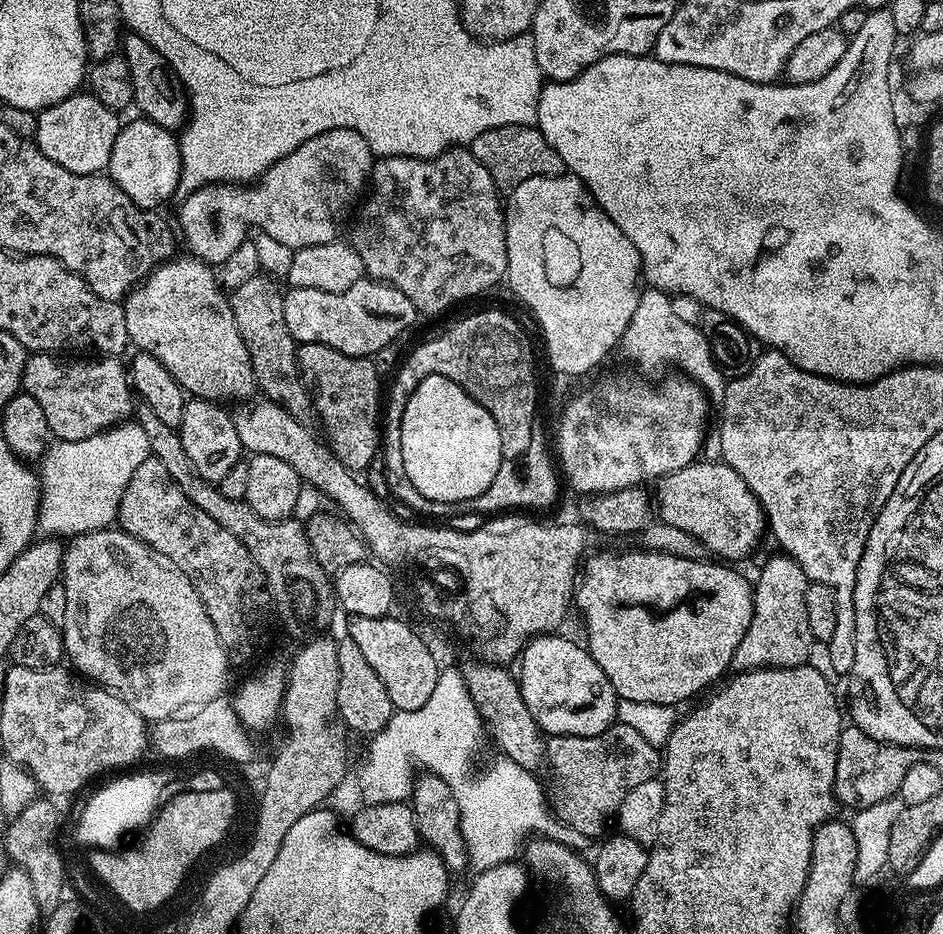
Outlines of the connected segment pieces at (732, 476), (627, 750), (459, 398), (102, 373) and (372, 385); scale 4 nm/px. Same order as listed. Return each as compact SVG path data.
M703 460L659 477L654 484L654 508L659 519L698 538L713 557L724 562L736 562L732 560L750 555L756 543L766 536L764 507L731 466Z
M617 722L602 730L602 734L593 736L548 736L547 768L552 775L550 807L556 819L578 830L578 834L600 838L609 831L607 820L615 817L622 806L622 798L626 798L634 786L661 775L662 752L650 746L638 730Z
M427 376L418 382L418 390L410 394L410 402L406 402L402 414L402 466L418 494L446 503L478 498L490 486L504 460L502 438L494 418L485 408L478 406L462 386L441 376Z
M37 352L29 355L22 374L23 391L42 402L48 431L57 441L90 438L133 415L134 393L123 359L115 356L76 358L73 364L68 360L71 359L51 352Z
M301 344L296 349L296 360L300 364L300 374L312 394L314 412L318 424L324 427L326 444L336 457L354 474L363 473L378 456L382 444L382 375L375 369L367 356L347 356L325 344Z

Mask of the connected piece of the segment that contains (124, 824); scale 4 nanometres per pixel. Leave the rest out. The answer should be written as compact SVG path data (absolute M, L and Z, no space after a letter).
M146 772L132 774L114 780L102 787L83 808L78 820L79 840L98 850L110 850L126 834L141 826L145 827L162 803L162 790L164 784L170 781L171 775L164 772Z

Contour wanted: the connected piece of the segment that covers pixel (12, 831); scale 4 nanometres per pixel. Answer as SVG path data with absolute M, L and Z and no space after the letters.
M52 798L31 800L25 808L9 819L8 829L4 835L9 861L15 867L21 868L26 874L26 878L30 878L30 887L34 890L34 902L38 904L41 913L44 914L53 912L66 896L64 893L64 860L60 857L59 850L56 849L56 827L60 824L60 816L56 813L56 804L57 801Z

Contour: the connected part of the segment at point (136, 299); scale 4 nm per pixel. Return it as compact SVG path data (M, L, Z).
M180 255L157 264L124 297L128 339L139 351L154 354L189 397L247 401L257 395L258 389L246 342L242 342L234 322L231 299L209 265L197 256Z

